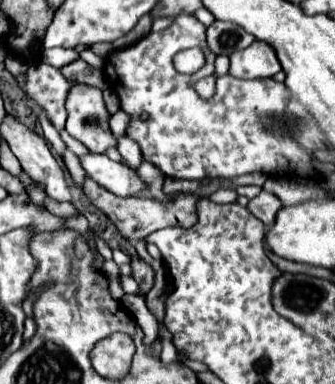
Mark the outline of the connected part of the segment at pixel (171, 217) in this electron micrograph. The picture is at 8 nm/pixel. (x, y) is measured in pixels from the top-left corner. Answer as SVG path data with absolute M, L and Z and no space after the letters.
M85 176L83 182L83 192L89 196L89 200L107 214L107 218L117 226L117 230L123 234L123 238L127 240L135 240L135 238L147 238L151 232L157 232L161 228L169 228L169 226L183 226L189 228L193 224L197 224L197 202L201 196L197 194L189 194L189 192L181 192L181 194L173 194L173 200L159 202L155 198L121 198L121 196L113 196L109 190L93 184L93 180L89 180L89 176Z

